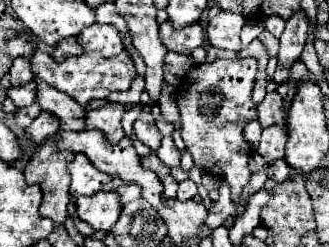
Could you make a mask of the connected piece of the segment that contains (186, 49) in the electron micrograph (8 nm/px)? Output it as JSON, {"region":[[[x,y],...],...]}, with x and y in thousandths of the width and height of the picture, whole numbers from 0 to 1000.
{"region":[[[505,85],[486,101],[486,158],[511,206],[578,223],[596,190],[608,190],[620,174],[620,126],[602,93],[584,93],[565,117],[535,126],[517,101],[517,85]]]}

